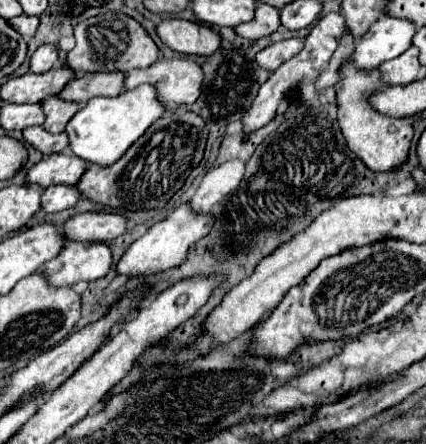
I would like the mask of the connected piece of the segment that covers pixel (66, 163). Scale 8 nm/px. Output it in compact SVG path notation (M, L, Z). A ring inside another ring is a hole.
M53 153L43 157L37 165L33 165L27 173L29 183L37 183L41 187L49 185L75 185L87 169L87 161L75 157L73 153Z

